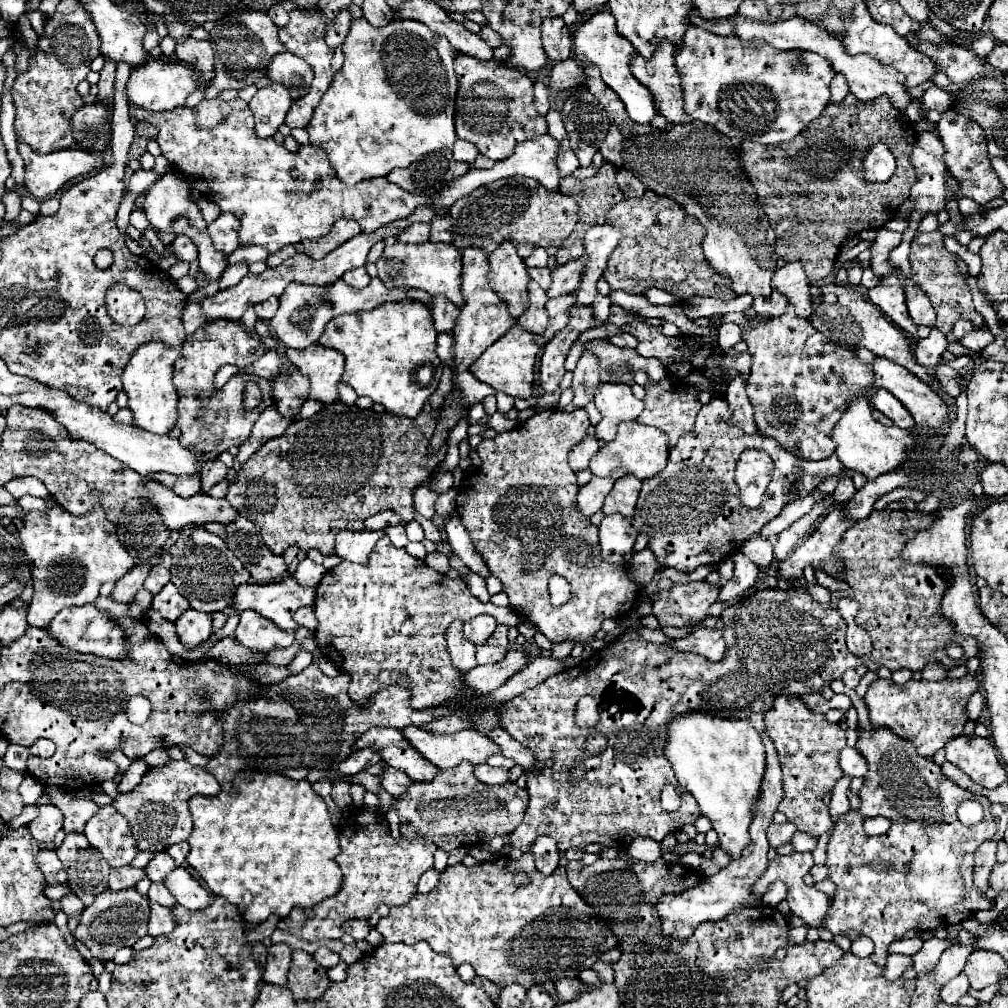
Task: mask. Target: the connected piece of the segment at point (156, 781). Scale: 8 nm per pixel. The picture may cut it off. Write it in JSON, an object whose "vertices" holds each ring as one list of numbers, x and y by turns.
{"vertices":[[171,761,165,767,151,767,141,783,129,791,119,793,113,807,129,821,135,845,139,851,165,851,167,847,187,841,193,829,193,819,189,813,189,799,197,793,217,795,221,791,217,779,203,767,195,767,187,761]]}

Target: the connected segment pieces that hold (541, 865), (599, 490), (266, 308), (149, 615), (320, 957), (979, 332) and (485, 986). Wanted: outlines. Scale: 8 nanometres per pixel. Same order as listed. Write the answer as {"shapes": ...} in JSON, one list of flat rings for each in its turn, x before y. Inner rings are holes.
{"shapes":[[[541,837,537,843,533,843,531,853,535,857,535,865,543,875,551,875,555,867,559,865,559,851,555,847,555,841,551,837]],[[593,477,585,487,579,489,577,495,577,505,579,509,591,517,593,513,597,513,603,507,603,499,607,497,607,493,613,489,615,481,613,479,601,479,601,477]],[[271,297,271,299,255,305,257,319,261,319,261,321,269,321,275,315,275,311,277,311,277,297]],[[149,608,146,612,144,622,152,633,160,637,171,655,177,655,184,661,191,662,200,659,210,648,221,640,219,637,214,637,202,648,187,650,181,645,176,635,175,624,170,621,165,621,157,611,153,611,153,609]],[[327,947,317,949,317,953,315,953,313,957,315,957,315,961,317,961,321,967,325,967,325,969,331,969,331,967,335,967,335,965,339,963,339,955,333,953,333,951,327,949]],[[973,329,967,335,963,335,961,345,969,349,969,353,977,353,981,349,985,349,989,343,993,343,993,333,989,329]],[[475,977,475,979,473,979,473,985,481,987,481,989,483,989,483,991,489,995,489,999,491,999,491,1001,497,1001,497,995,499,995,499,991,501,991,501,989,499,989,495,983,489,983,487,979]]]}

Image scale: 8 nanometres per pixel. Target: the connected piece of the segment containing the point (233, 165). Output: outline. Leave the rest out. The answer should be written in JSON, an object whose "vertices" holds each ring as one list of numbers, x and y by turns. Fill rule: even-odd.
{"vertices":[[203,99,193,109,177,107,163,113,129,105,129,113,139,121,149,121,157,127,157,143,163,157,167,157,191,185,195,185,203,195,209,195,221,211,229,211,239,217,239,239,243,245,263,245,271,253,303,239,325,237,337,219,353,219,361,225,363,233,371,233,383,225,411,217,415,209,423,205,449,209,457,199,497,179,513,175,533,177,545,189,559,189,561,179,555,167,557,141,551,135,539,135,519,143,509,159,497,161,491,169,469,169,465,175,455,177,453,183,433,195,415,195,387,181,387,177,373,177,357,183,355,187,347,187,333,177,333,169,327,161,323,161,325,151,321,151,321,147,299,145,299,153,289,153,271,137,255,137,253,115,241,99]]}

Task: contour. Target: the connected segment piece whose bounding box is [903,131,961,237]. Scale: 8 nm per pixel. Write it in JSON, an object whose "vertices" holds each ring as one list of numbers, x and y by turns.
{"vertices":[[929,131,917,133,917,143,913,147,913,153,911,153,911,163,913,163,915,171,917,171,917,183,911,189,911,199,915,199,915,209,911,211,911,215,907,219,909,229,903,233,903,237,915,237,917,235,917,225,927,213,945,211,945,195,949,191,957,193,961,197,959,183,949,175,949,171,947,171,947,167,943,163,943,145,941,145,937,135,929,135]]}

